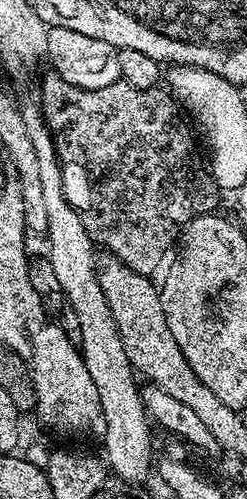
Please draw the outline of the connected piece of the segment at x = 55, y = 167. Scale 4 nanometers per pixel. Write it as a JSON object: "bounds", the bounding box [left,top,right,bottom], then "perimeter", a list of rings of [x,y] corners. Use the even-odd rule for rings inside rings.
{"bounds":[21,103,154,483],"perimeter":[[[23,103],[21,110],[24,126],[28,126],[28,138],[32,138],[32,147],[36,150],[36,159],[40,165],[42,193],[48,213],[48,230],[44,234],[45,239],[50,239],[48,257],[59,282],[58,289],[80,321],[80,338],[77,343],[84,358],[84,366],[88,366],[88,374],[92,374],[96,394],[100,394],[105,422],[102,443],[106,450],[104,451],[106,464],[117,479],[143,483],[149,472],[151,475],[154,462],[150,438],[151,425],[143,406],[139,377],[134,367],[130,365],[128,350],[124,350],[116,318],[112,318],[112,306],[108,306],[108,298],[104,298],[104,290],[100,290],[98,264],[96,259],[94,260],[96,245],[91,240],[88,230],[84,230],[80,214],[76,214],[76,210],[64,194],[62,163],[58,160],[58,151],[54,149],[54,136],[42,119],[39,105]]]}

